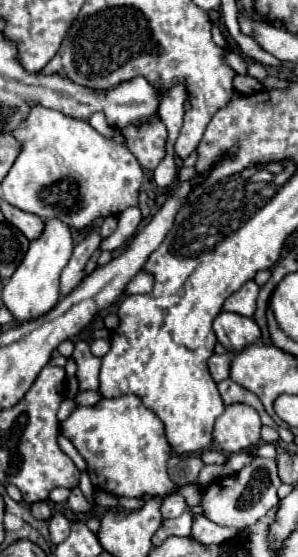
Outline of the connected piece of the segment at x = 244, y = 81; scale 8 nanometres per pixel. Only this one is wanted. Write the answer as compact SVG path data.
M237 74L233 78L233 86L235 86L235 90L239 94L255 94L255 92L263 90L261 82L255 80L255 78L251 78L251 76L247 76L247 74Z

